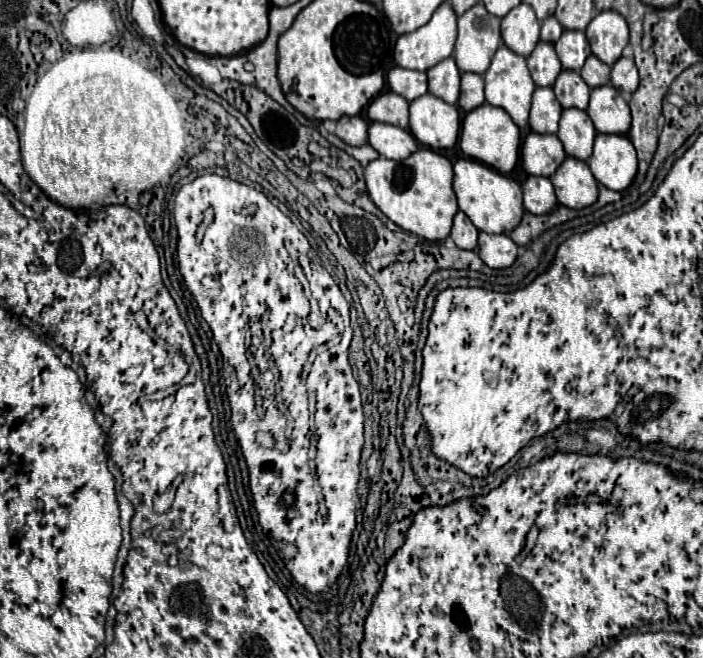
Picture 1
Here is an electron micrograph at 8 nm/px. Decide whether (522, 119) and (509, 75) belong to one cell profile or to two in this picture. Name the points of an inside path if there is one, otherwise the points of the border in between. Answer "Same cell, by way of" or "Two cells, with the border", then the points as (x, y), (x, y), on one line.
Same cell, by way of (514, 105)

